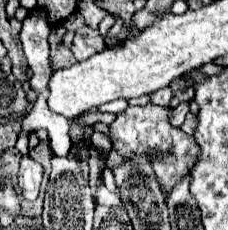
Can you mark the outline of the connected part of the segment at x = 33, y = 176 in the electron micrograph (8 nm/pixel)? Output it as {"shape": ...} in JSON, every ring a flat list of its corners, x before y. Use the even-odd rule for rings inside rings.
{"shape":[[29,147,25,149,25,157,21,161,21,167,25,167,25,169,19,171,19,189,21,189,21,195,27,201,35,201,37,195,39,195,39,185,41,185,43,169,41,169,39,163,35,163,29,157]]}

